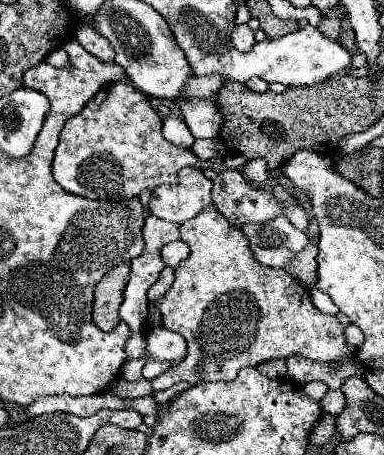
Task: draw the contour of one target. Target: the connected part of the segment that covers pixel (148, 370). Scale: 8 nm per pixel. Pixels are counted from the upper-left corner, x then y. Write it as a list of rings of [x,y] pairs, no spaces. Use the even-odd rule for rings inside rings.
[[[147,358],[145,366],[143,366],[143,376],[147,380],[153,380],[153,378],[157,378],[159,374],[163,374],[169,368],[171,368],[171,362],[161,362],[157,358]]]

